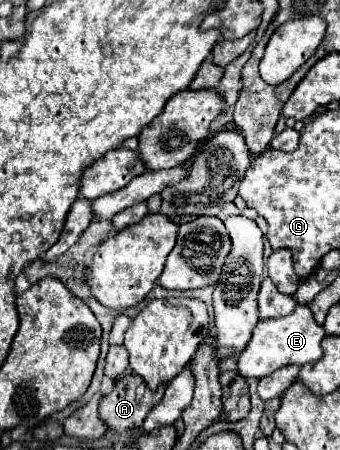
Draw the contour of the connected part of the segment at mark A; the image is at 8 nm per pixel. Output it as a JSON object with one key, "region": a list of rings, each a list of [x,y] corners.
{"region":[[[138,374],[116,380],[114,390],[100,400],[100,420],[112,432],[140,430],[148,412],[162,400],[164,386],[152,394]]]}

